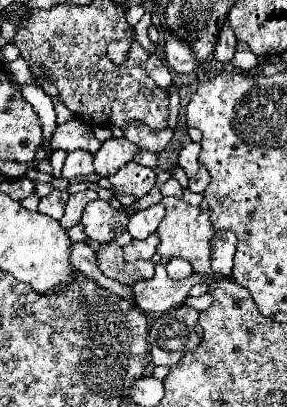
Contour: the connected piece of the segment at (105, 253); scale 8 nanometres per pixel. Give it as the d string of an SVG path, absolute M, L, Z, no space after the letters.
M116 242L100 244L96 250L96 264L104 276L120 282L120 284L134 284L136 280L148 280L154 276L154 262L152 260L138 260L128 264L122 258L122 248Z

